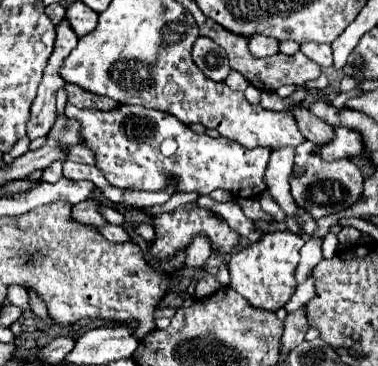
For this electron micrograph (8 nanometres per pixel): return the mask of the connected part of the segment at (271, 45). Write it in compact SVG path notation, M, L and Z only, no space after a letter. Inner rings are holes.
M254 34L250 38L250 50L256 58L278 54L278 46L280 46L280 42L276 38L270 38L270 36L264 36L264 34Z

